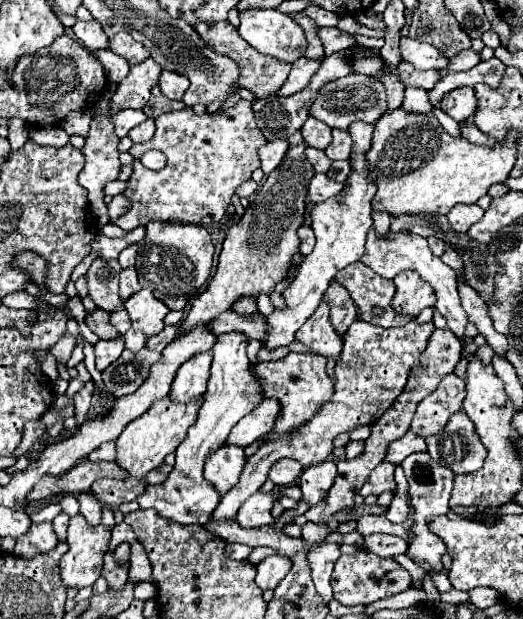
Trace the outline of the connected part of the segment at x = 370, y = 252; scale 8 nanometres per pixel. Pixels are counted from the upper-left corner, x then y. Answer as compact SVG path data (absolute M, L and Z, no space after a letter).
M375 230L369 232L367 236L367 252L361 258L363 264L371 266L379 276L383 278L395 278L399 272L403 270L413 270L417 272L427 284L433 286L435 294L437 294L437 302L435 302L435 310L439 310L449 324L449 330L455 336L463 336L465 334L465 324L467 324L467 314L459 302L459 292L457 292L457 278L455 278L455 270L449 268L439 256L435 256L429 250L429 244L423 236L417 234L403 234L403 232L389 232L387 236L379 236Z

